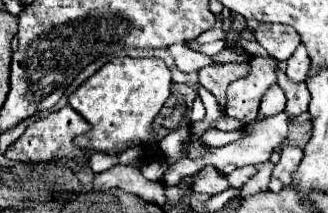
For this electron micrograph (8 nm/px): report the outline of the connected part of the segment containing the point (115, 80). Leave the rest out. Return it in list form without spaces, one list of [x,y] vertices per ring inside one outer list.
[[[115,58],[113,62],[107,62],[103,68],[99,68],[91,78],[87,78],[71,96],[69,104],[75,108],[89,124],[91,130],[79,138],[75,138],[75,146],[83,150],[97,150],[97,152],[123,152],[133,146],[141,146],[143,143],[152,142],[156,135],[151,128],[155,116],[159,114],[161,106],[171,94],[171,72],[159,58]]]

